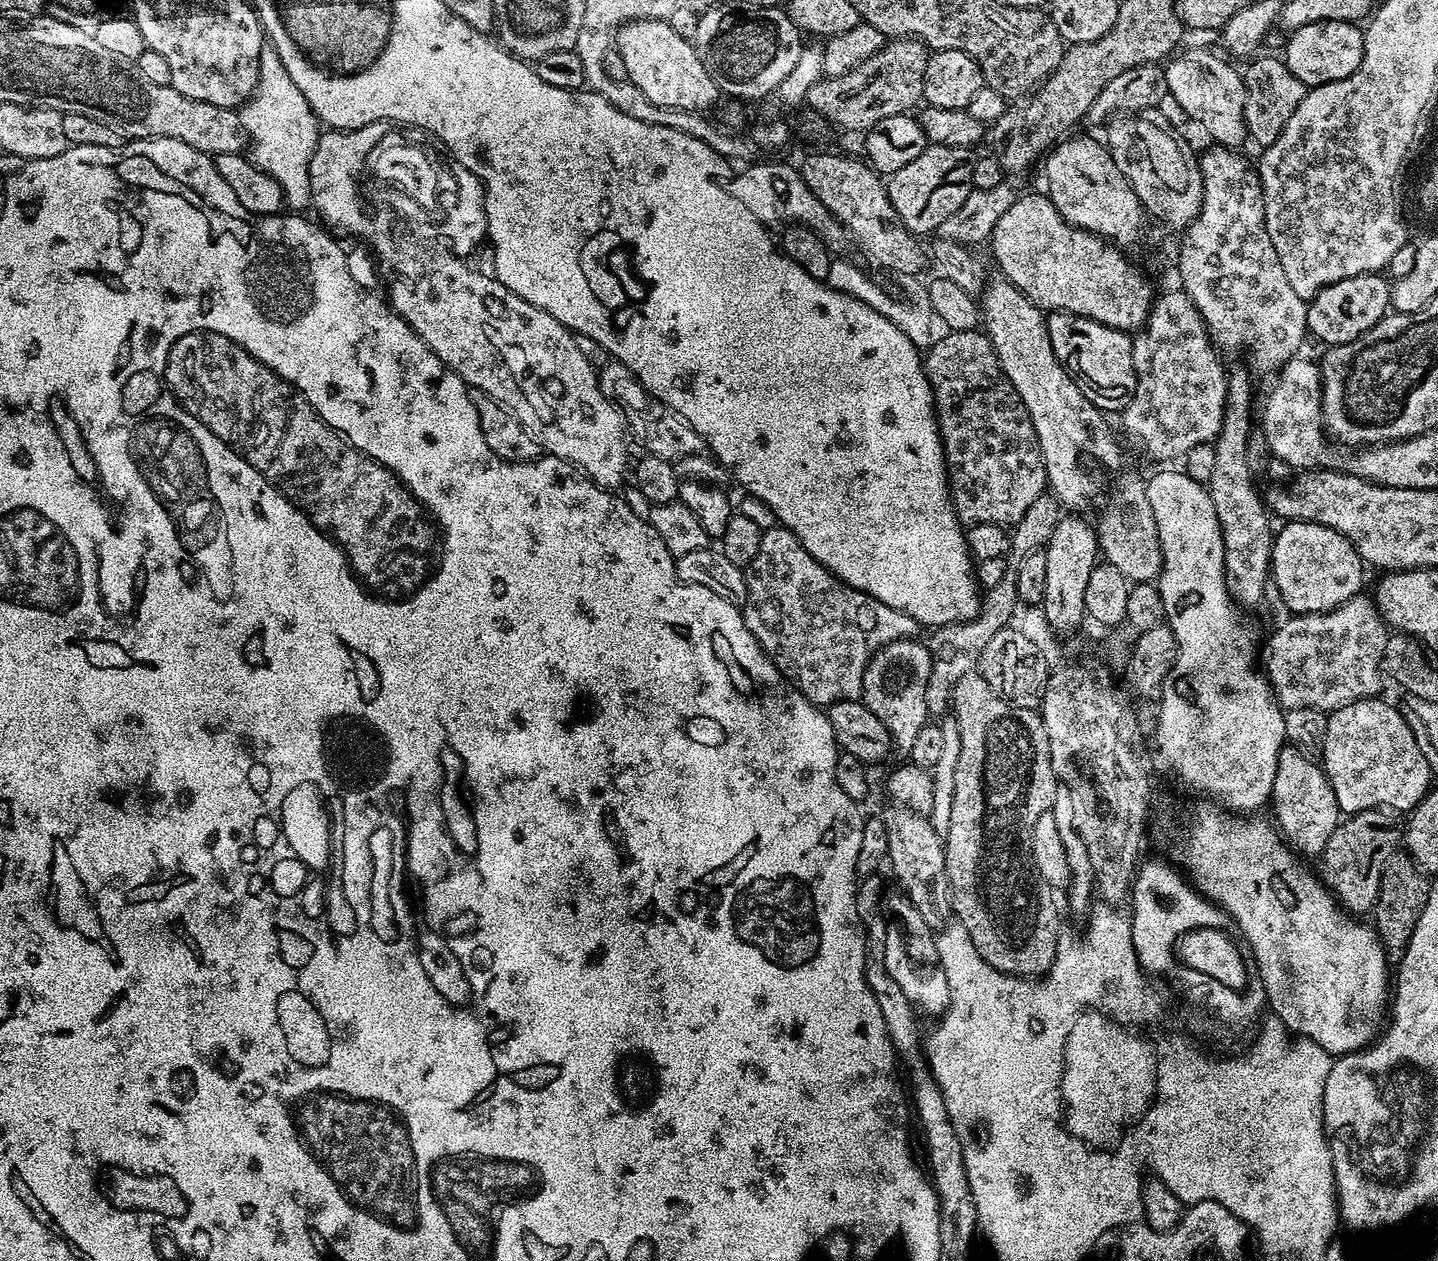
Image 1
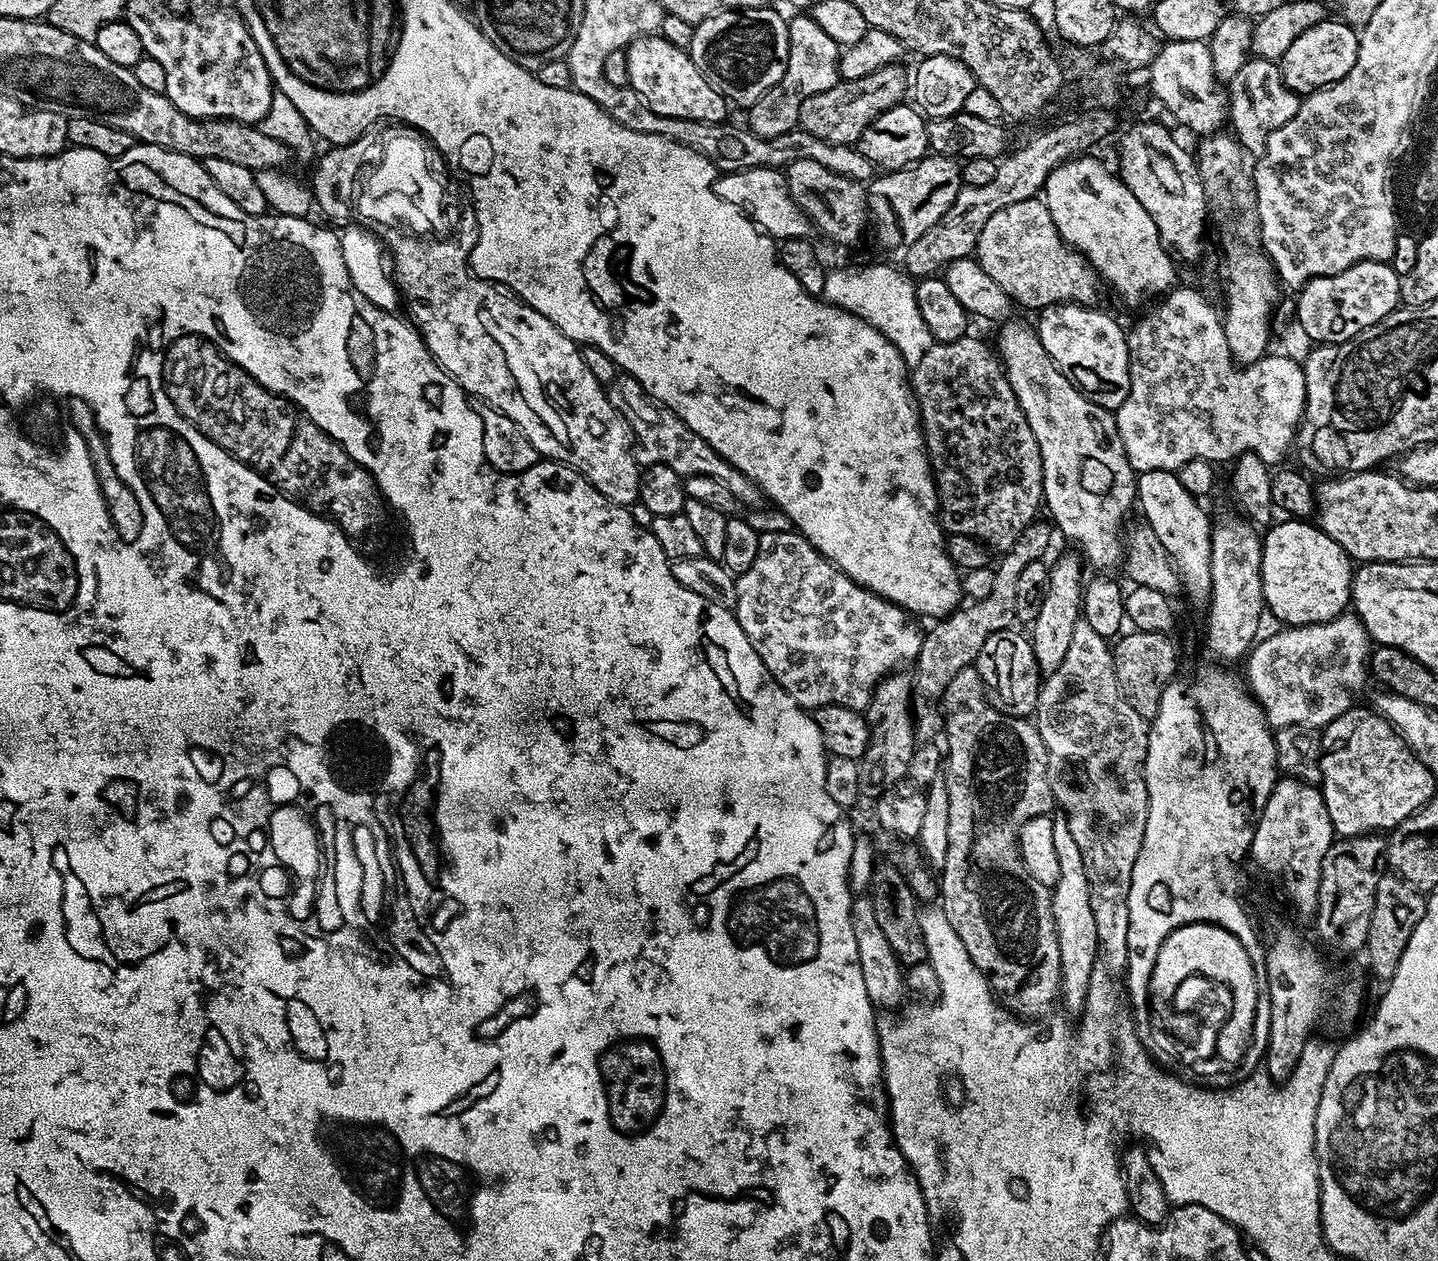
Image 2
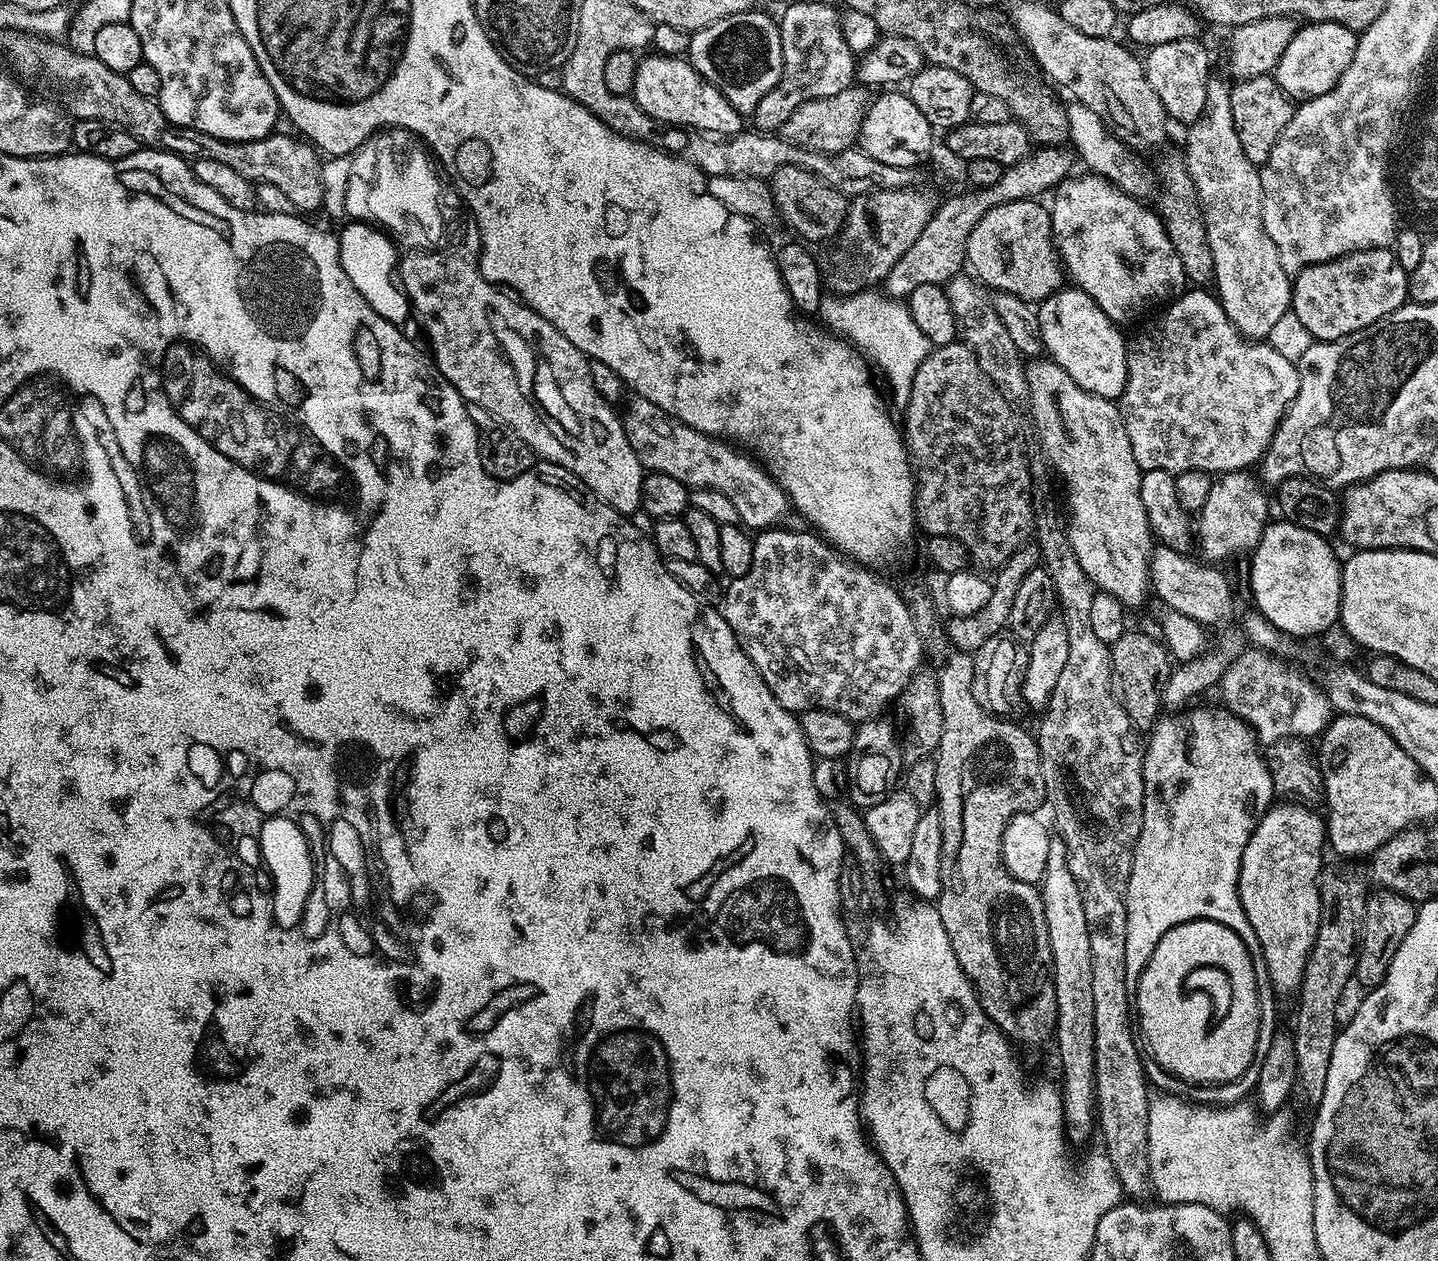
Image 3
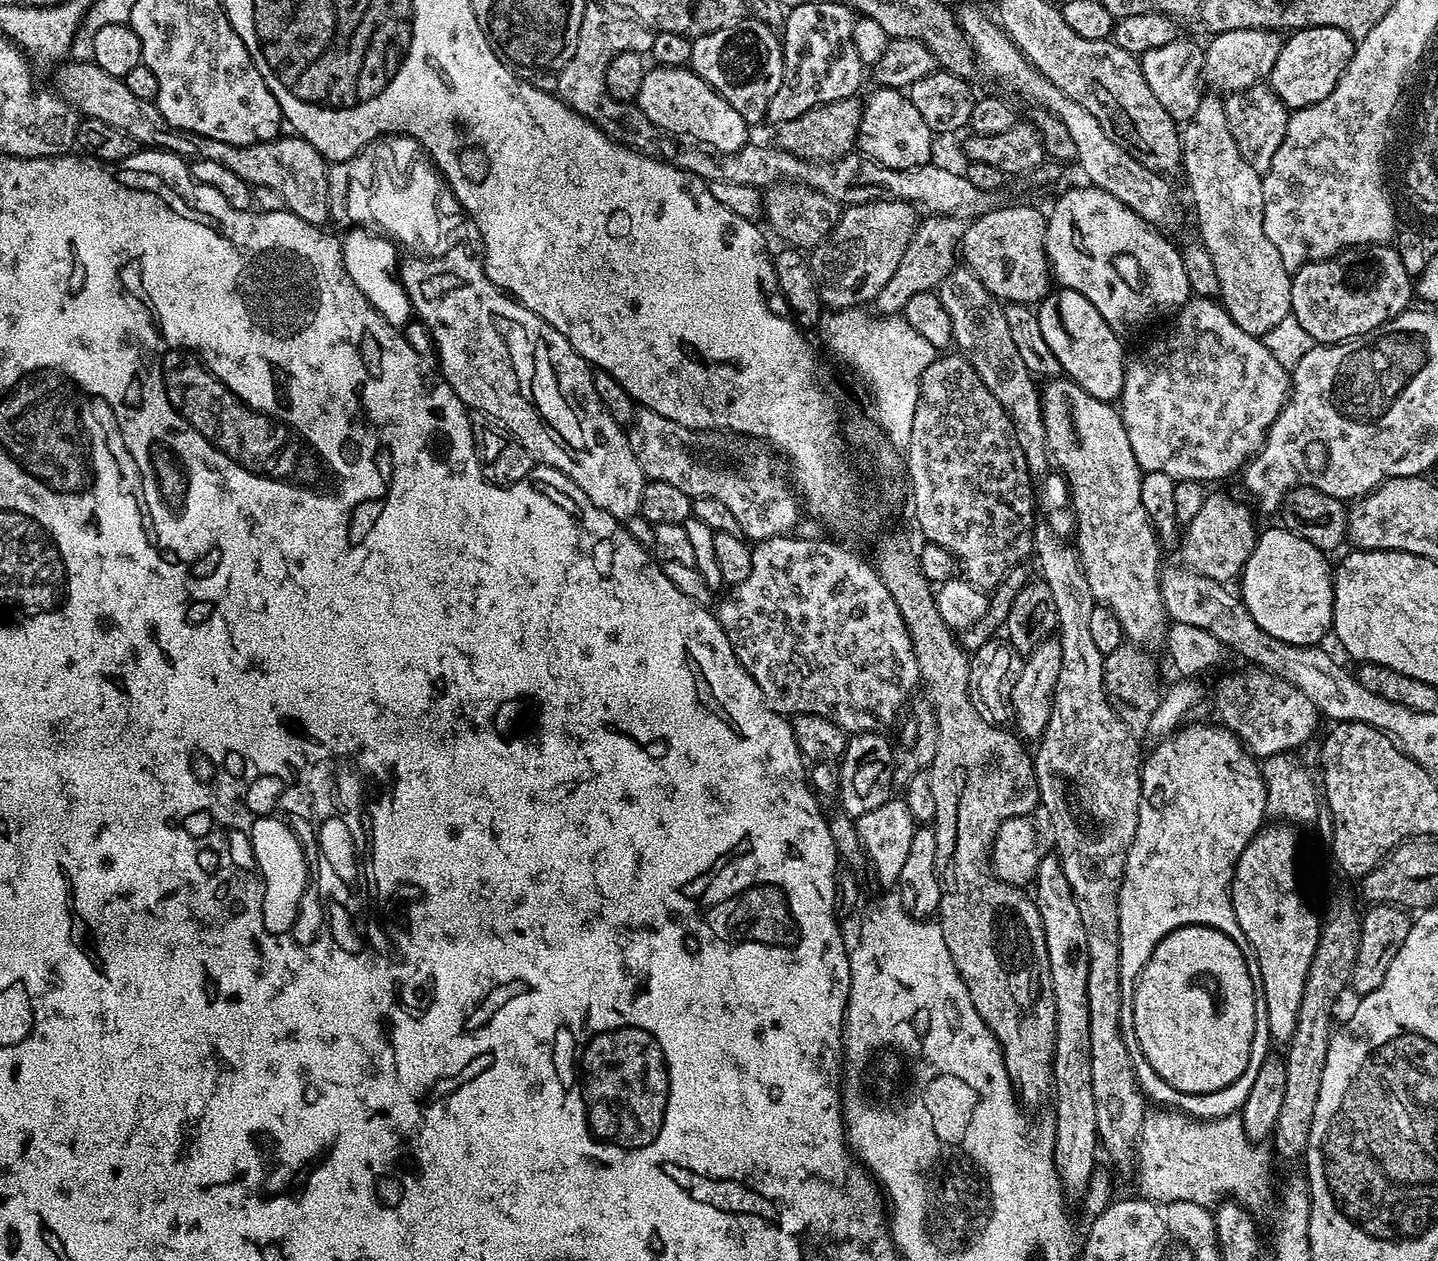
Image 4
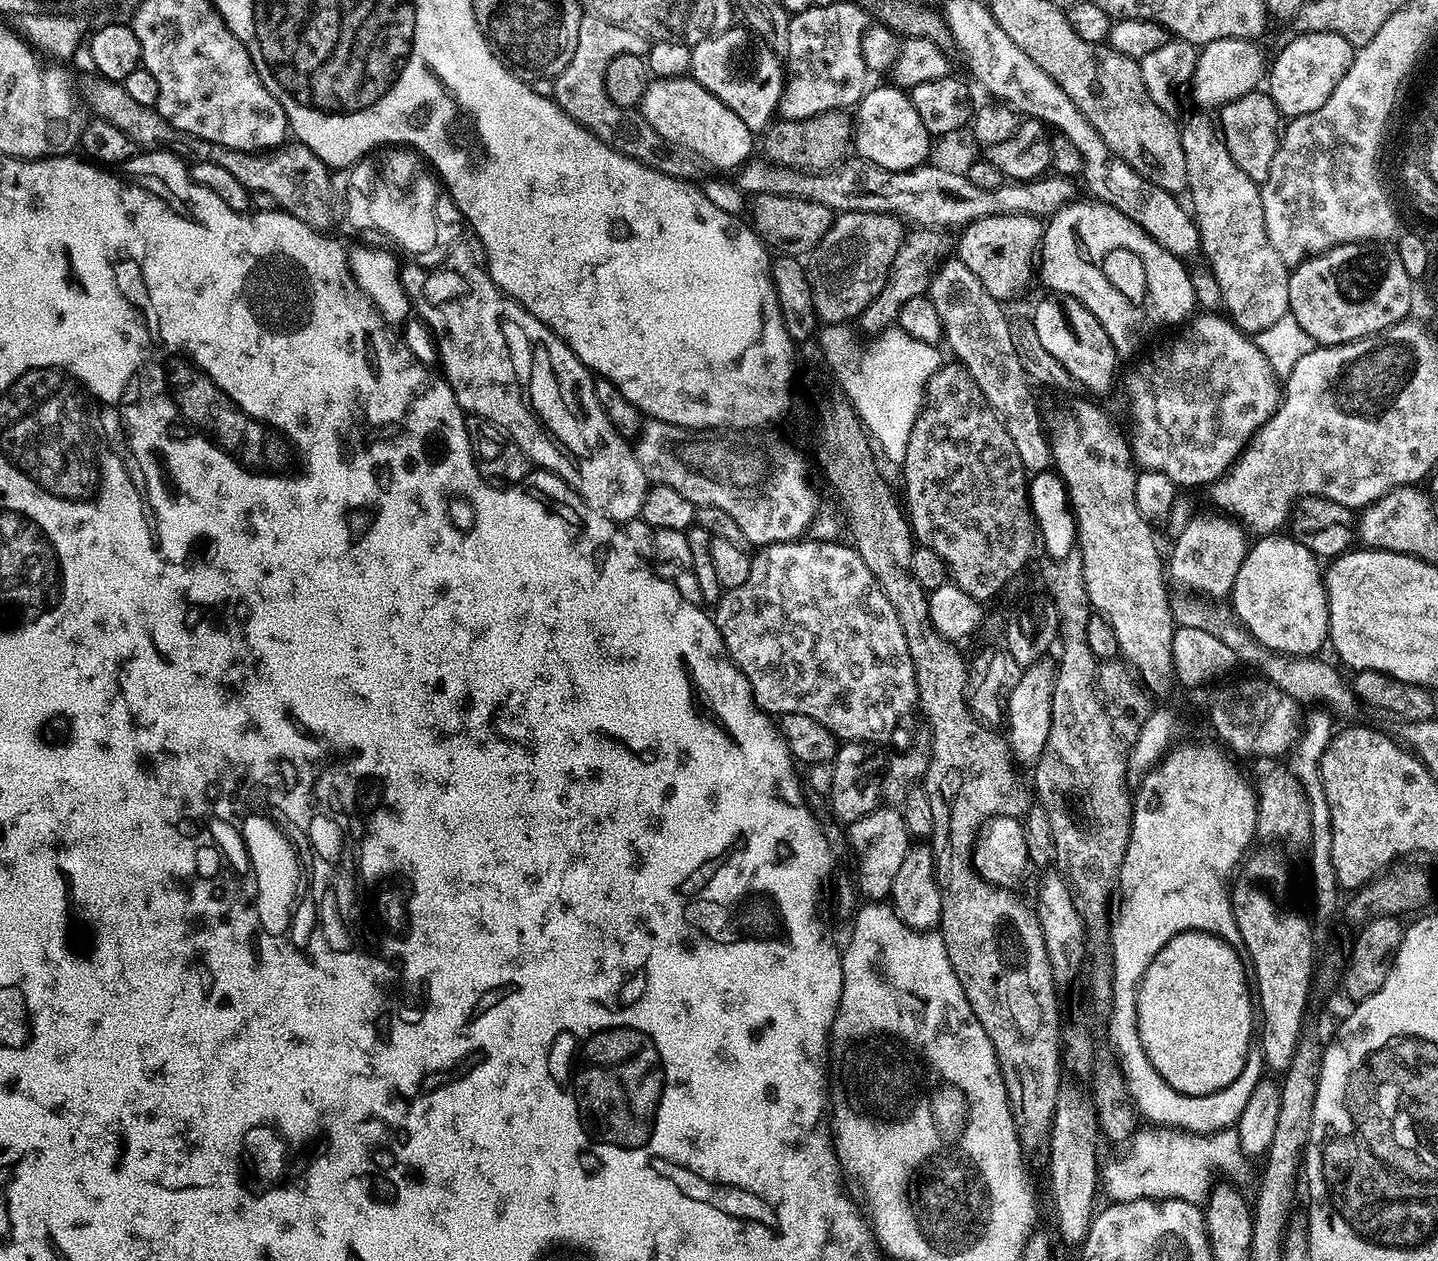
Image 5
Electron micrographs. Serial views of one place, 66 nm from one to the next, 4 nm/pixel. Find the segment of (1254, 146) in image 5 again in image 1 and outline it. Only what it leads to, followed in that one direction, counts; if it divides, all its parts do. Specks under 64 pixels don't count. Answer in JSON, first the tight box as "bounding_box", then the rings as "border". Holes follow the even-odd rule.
{"bounding_box":[1242,54,1306,150],"border":[[[1268,54],[1272,56],[1257,55],[1255,58],[1247,61],[1248,69],[1243,69],[1242,75],[1245,86],[1245,126],[1248,131],[1248,140],[1253,144],[1256,143],[1260,150],[1268,148],[1278,138],[1278,134],[1282,134],[1282,130],[1286,126],[1286,122],[1290,122],[1290,118],[1294,118],[1294,110],[1298,110],[1298,106],[1302,102],[1306,86],[1298,78],[1294,78],[1294,74],[1290,74],[1290,70],[1285,66],[1283,59],[1276,54]]]}

